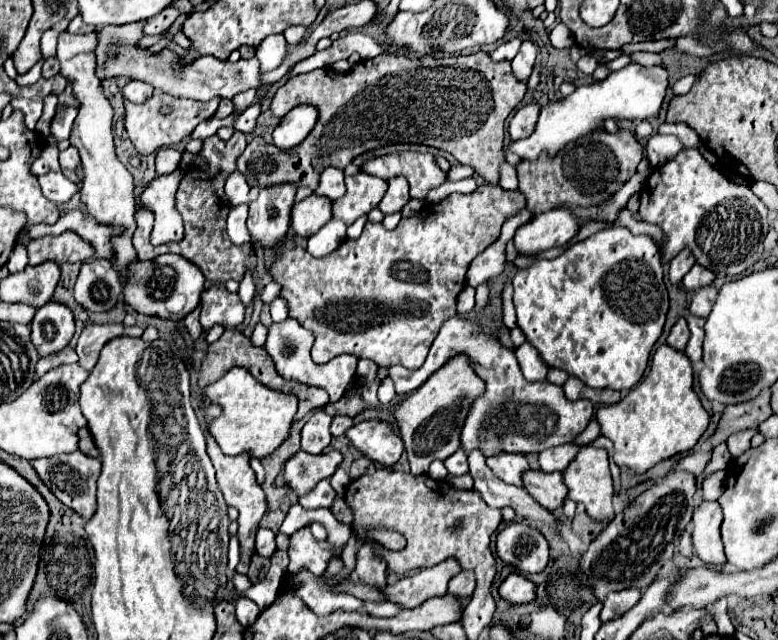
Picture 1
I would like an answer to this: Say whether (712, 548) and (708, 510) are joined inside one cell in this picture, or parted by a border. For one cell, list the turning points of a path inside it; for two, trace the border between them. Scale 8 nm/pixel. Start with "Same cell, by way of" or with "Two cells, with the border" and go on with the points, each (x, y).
Same cell, by way of (704, 530)

